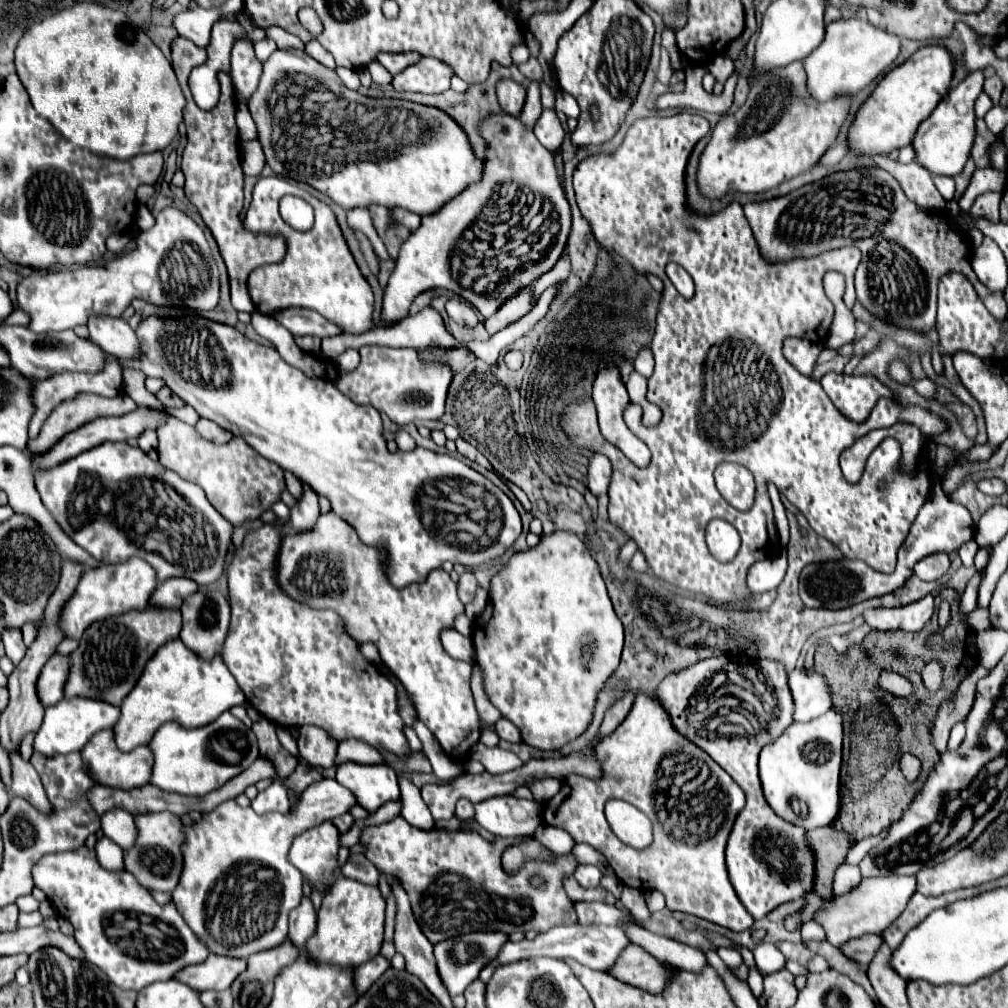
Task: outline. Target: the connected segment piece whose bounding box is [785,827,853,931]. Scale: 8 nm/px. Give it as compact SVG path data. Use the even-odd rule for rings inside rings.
M831 827L825 829L813 829L807 833L807 839L817 855L817 867L815 867L815 887L811 893L805 895L807 907L801 911L801 915L787 917L785 929L795 931L799 923L805 923L813 919L817 913L817 907L821 907L821 895L833 893L833 877L839 865L845 863L845 857L849 849L853 847L851 839L843 831L835 831Z

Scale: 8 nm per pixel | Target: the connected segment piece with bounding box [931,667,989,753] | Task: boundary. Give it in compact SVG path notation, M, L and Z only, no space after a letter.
M977 667L969 677L965 677L961 681L961 685L953 693L953 697L945 699L939 705L939 711L937 711L937 715L933 719L933 727L931 727L933 747L937 749L937 753L945 751L949 731L953 729L953 725L967 719L967 715L969 715L969 711L973 707L975 693L977 693L977 681L983 679L985 675L989 675L989 671L985 671L985 667Z

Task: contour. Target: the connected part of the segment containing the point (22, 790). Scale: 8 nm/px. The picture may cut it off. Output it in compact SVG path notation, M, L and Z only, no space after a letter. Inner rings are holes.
M19 751L9 753L9 761L11 761L11 793L29 799L29 803L33 803L39 811L49 813L51 807L33 765L25 761Z

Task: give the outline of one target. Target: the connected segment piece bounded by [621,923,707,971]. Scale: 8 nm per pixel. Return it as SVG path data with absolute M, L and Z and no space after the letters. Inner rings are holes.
M625 923L625 925L621 925L621 929L625 929L631 943L635 943L639 947L645 947L647 951L651 951L651 955L657 955L657 959L667 961L673 967L699 971L699 965L707 965L707 959L703 957L701 951L697 951L689 945L683 945L675 939L655 935L655 933L647 931L639 925L633 925L633 923Z

